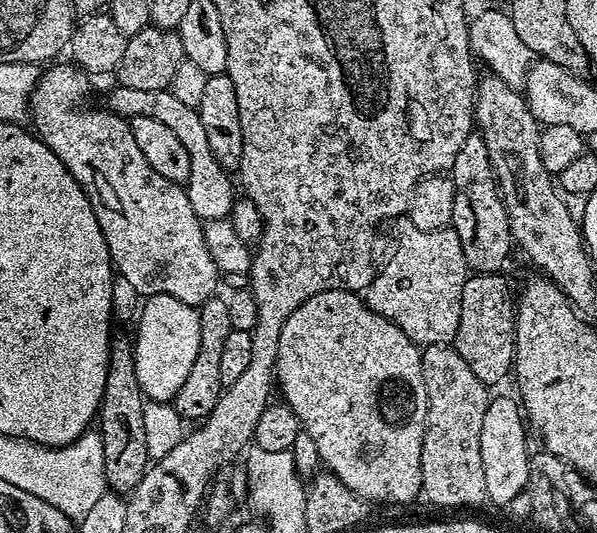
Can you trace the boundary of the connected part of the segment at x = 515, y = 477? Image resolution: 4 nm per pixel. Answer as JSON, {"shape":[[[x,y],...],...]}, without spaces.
{"shape":[[[492,397],[489,408],[485,412],[485,421],[481,423],[481,464],[485,468],[487,502],[490,505],[499,506],[499,508],[507,507],[518,493],[526,491],[531,478],[531,454],[529,453],[529,449],[527,450],[528,427],[525,425],[525,414],[521,409],[520,403],[514,397],[511,398]]]}

